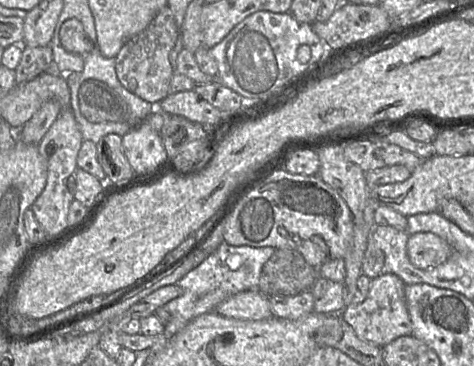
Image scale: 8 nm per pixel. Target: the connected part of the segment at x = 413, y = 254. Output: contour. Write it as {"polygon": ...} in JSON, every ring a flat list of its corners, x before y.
{"polygon":[[431,232,409,235,407,256,419,269,435,268,447,261,452,253,449,244]]}

